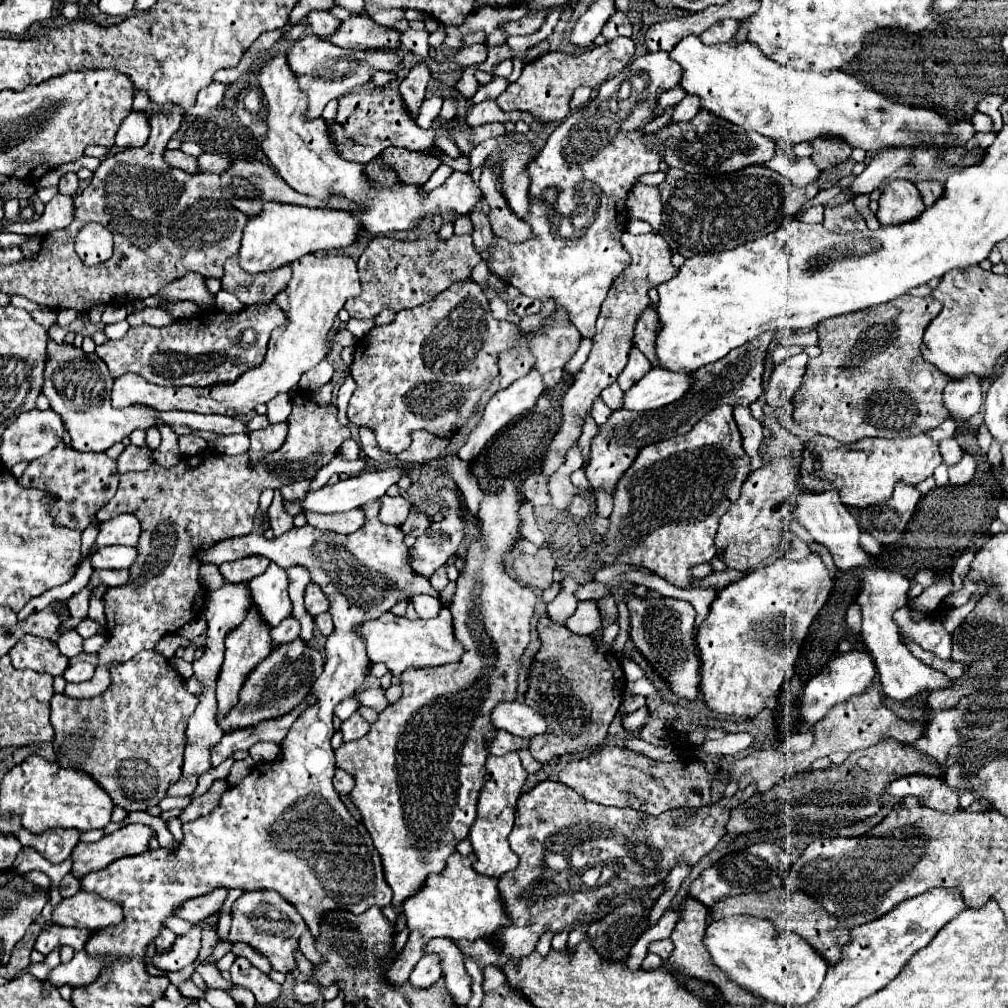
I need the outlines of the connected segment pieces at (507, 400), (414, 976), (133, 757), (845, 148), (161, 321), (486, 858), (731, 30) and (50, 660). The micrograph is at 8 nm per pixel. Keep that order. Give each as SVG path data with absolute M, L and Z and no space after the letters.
M530 370L526 376L522 376L522 378L518 378L516 382L512 382L508 388L498 390L498 392L490 398L490 402L486 404L482 422L470 432L468 442L458 450L458 456L460 456L462 460L472 460L474 456L478 456L478 452L486 446L486 442L488 442L500 428L504 428L512 418L516 418L516 416L520 416L522 412L530 410L530 408L536 404L538 396L540 396L542 392L544 392L544 384L542 384L542 378L540 378L540 374L538 374L536 370Z
M422 956L420 962L416 964L414 972L410 974L410 984L414 988L430 988L434 986L442 976L442 970L440 970L440 964L438 964L438 956Z
M142 650L140 654L136 654L134 658L126 660L126 662L120 662L120 664L114 664L110 666L110 676L112 676L112 682L108 686L106 692L102 692L100 696L94 696L94 698L88 698L88 700L80 700L80 698L72 698L72 696L66 696L66 694L54 694L52 698L52 726L56 730L56 738L54 738L54 752L56 752L56 762L64 768L78 768L78 770L84 770L86 774L90 774L92 778L96 778L100 782L100 786L104 786L104 790L112 796L114 804L122 806L126 812L134 812L134 810L146 810L148 806L156 806L164 796L166 796L166 790L170 784L174 784L178 778L180 778L180 762L182 762L182 754L184 754L184 732L186 732L186 726L188 726L188 718L194 714L194 708L196 708L196 696L190 694L186 690L186 682L180 674L176 674L170 666L168 666L168 660L164 656L160 656L156 650Z
M816 138L812 142L814 152L812 152L812 160L818 164L820 170L828 170L840 162L846 162L850 158L852 146L846 144L844 140L840 142L840 138Z
M144 308L136 314L130 314L128 316L128 322L130 326L166 326L166 324L172 324L172 316L166 314L166 310L160 310L160 308Z
M508 752L504 756L488 756L486 758L486 782L484 782L484 788L480 790L478 816L470 830L472 848L476 854L474 870L484 876L500 878L504 872L518 866L518 856L508 846L508 834L514 826L516 800L522 792L522 784L526 780L526 776L528 776L528 772L524 770L524 766L520 762L518 752Z
M728 18L728 20L720 20L714 26L710 26L706 32L700 34L700 38L706 44L716 44L716 42L730 42L736 32L740 28L740 22L736 22L736 18Z
M26 634L18 640L18 644L10 650L12 666L20 670L34 670L34 672L46 672L52 676L64 674L68 664L72 662L64 654L60 654L58 644L54 644L48 638Z

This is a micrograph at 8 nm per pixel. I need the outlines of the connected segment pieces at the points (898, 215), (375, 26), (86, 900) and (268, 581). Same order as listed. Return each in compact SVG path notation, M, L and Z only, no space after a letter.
M892 180L882 186L882 196L878 200L880 208L876 212L882 224L910 222L912 216L924 210L922 196L910 180Z
M352 14L342 22L340 30L326 40L354 50L396 50L400 46L400 36L400 30L382 26L366 14Z
M76 892L70 898L62 898L58 906L52 910L52 922L62 926L76 926L76 928L100 928L120 922L120 906L116 902L108 902L104 898L96 898L88 892Z
M270 564L264 574L250 580L250 588L256 608L270 626L278 626L286 616L292 614L292 602L288 598L288 576L284 568Z

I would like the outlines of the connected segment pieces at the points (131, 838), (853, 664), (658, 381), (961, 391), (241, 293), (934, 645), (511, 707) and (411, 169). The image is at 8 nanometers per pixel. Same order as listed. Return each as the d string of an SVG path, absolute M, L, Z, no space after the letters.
M128 824L100 842L80 842L70 858L72 858L72 876L82 878L90 872L102 870L104 866L112 864L118 858L140 854L148 850L148 840L154 832L144 824Z
M852 650L852 652L846 652L838 658L834 658L830 662L830 666L826 670L822 670L818 676L814 676L808 682L808 686L804 688L804 694L800 698L802 700L802 718L804 718L804 722L816 724L820 718L824 718L824 714L834 704L840 704L840 702L848 700L850 696L862 694L872 684L874 676L876 676L874 658L864 650Z
M652 368L648 374L644 374L644 378L624 392L622 408L638 412L662 408L684 396L688 382L692 382L692 374L672 374L670 370Z
M976 374L950 378L944 388L944 406L956 420L968 420L982 406L982 380Z
M236 256L228 258L228 264L224 264L224 278L222 288L230 294L234 294L242 304L260 304L260 302L272 302L288 284L290 280L290 266L276 268L262 274L248 274L240 270Z
M904 606L894 612L894 624L898 626L898 632L910 640L922 646L928 652L934 652L936 656L948 660L950 658L950 646L952 646L952 636L944 630L940 614L928 614L924 620L916 622L912 620L912 610L910 606Z
M516 700L500 702L490 714L490 722L494 728L508 730L522 738L530 738L532 734L542 734L542 730L546 728L544 718L534 708Z
M388 148L378 158L384 166L396 172L398 180L404 184L424 184L440 166L440 158L436 154L406 148Z

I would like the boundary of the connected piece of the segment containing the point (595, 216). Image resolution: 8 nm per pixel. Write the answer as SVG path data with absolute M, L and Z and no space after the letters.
M668 52L644 54L644 56L636 58L636 60L632 60L632 64L630 64L624 72L620 72L618 76L610 78L608 82L604 82L604 84L598 88L598 96L596 96L590 104L586 104L586 106L582 106L580 110L576 110L576 112L572 112L570 116L566 116L566 118L556 126L556 130L550 134L548 142L546 142L546 146L540 150L540 154L528 164L528 178L530 178L528 200L530 200L530 210L528 210L528 214L524 216L524 222L532 228L532 238L526 240L526 242L522 242L522 244L514 244L514 242L508 242L508 240L504 240L504 238L500 238L500 236L494 234L494 242L492 242L492 246L488 248L488 268L490 268L492 274L496 274L496 276L500 276L502 280L510 282L510 284L516 286L522 294L526 294L526 296L530 296L530 298L538 298L540 302L546 302L548 298L556 298L556 306L562 306L562 308L568 310L570 320L576 324L576 328L580 330L580 334L582 334L584 338L592 338L592 336L594 336L594 322L596 322L596 318L598 318L600 304L604 302L610 284L612 284L612 282L616 280L616 276L628 266L628 260L630 260L628 254L626 254L626 252L622 250L622 246L620 246L620 234L626 230L626 220L628 220L628 212L626 212L626 198L628 198L628 192L630 192L630 188L636 184L636 178L638 178L638 176L642 176L642 174L646 174L646 172L658 172L658 170L660 170L660 154L658 154L658 148L656 148L654 144L648 144L646 138L640 136L640 134L636 134L636 132L640 132L642 126L644 126L646 122L650 122L652 116L656 114L656 112L654 112L654 104L656 104L656 100L660 98L660 94L666 92L666 90L672 90L672 88L680 86L682 74L684 74L684 70L680 70L680 64L674 62L674 60L668 56Z

